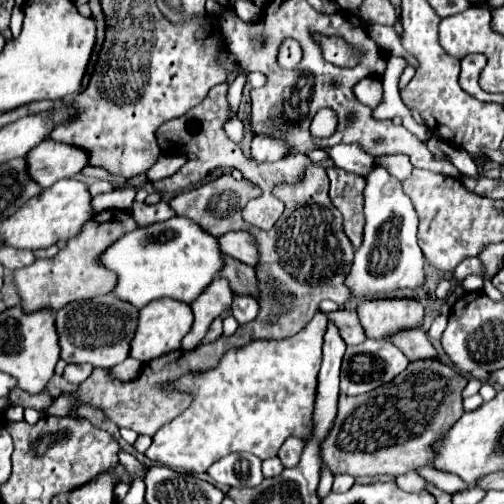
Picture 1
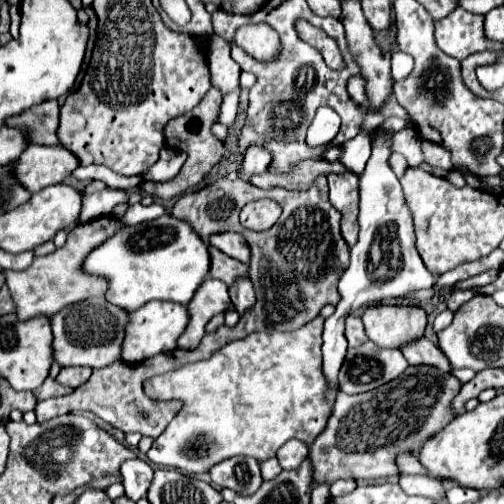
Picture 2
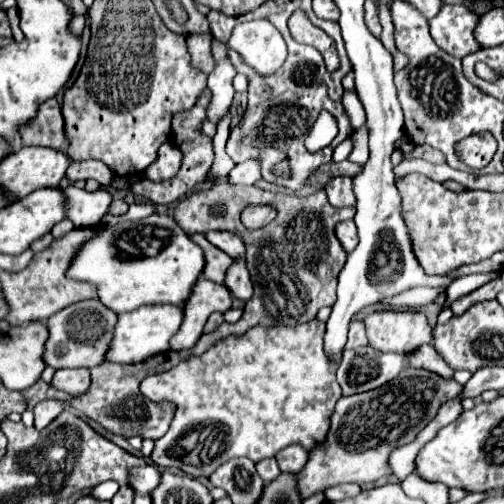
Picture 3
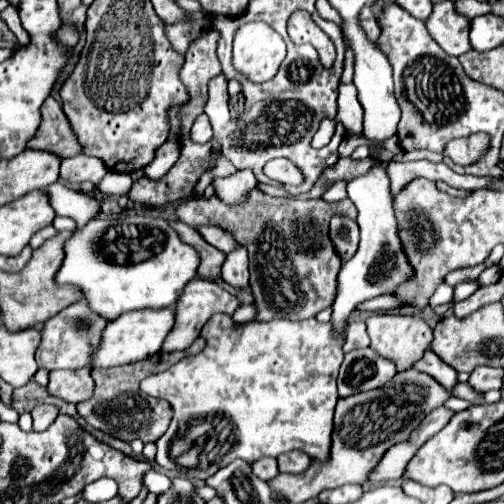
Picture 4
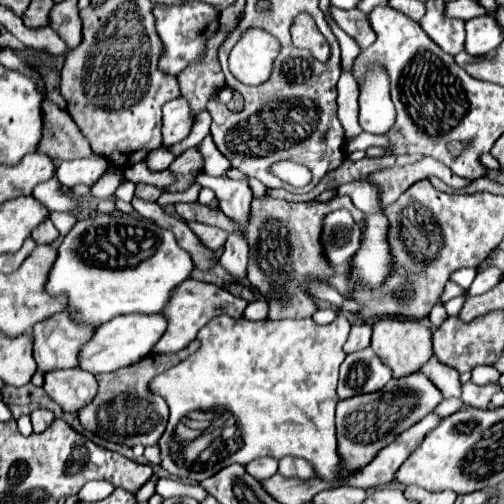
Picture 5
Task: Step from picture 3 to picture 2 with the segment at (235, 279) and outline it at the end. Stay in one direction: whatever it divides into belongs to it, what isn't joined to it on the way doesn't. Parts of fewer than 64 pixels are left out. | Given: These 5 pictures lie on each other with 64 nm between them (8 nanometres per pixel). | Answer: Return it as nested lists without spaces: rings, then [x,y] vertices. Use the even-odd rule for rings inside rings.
[[[240,276],[240,280],[234,280],[234,284],[230,286],[230,298],[232,304],[236,306],[236,310],[242,314],[244,310],[252,308],[256,298],[254,298],[254,288],[252,282],[246,276]]]

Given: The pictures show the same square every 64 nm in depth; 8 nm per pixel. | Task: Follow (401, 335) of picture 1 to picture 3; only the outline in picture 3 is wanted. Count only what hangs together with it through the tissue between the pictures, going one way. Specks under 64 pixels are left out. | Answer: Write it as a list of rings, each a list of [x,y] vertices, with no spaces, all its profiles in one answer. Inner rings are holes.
[[[424,344],[412,356],[408,356],[408,364],[412,368],[424,368],[424,370],[436,372],[438,376],[442,376],[446,380],[450,380],[454,376],[454,370],[440,358],[440,354],[430,344]]]

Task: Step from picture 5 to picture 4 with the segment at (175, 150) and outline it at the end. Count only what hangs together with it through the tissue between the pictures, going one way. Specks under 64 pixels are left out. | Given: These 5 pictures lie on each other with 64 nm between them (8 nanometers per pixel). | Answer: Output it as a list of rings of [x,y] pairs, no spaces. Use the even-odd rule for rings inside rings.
[[[202,113],[197,117],[191,128],[191,139],[196,143],[206,143],[213,137],[213,130],[208,116]]]

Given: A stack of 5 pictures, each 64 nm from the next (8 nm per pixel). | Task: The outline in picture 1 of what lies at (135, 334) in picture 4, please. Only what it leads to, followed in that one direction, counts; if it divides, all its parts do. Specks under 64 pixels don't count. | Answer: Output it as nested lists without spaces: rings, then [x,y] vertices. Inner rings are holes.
[[[160,298],[160,300],[152,300],[150,304],[146,304],[140,310],[138,316],[138,330],[136,336],[132,338],[132,348],[130,348],[130,356],[140,360],[140,362],[148,362],[156,356],[174,352],[180,348],[180,340],[188,334],[190,326],[192,326],[192,310],[188,304],[172,300],[172,298]]]

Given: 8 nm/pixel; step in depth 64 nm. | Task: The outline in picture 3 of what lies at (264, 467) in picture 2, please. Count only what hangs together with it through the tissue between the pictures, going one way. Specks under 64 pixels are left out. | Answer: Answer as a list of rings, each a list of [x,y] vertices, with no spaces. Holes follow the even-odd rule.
[[[274,458],[260,460],[260,462],[256,464],[256,472],[258,472],[258,476],[260,476],[266,484],[270,484],[272,480],[276,480],[276,476],[280,476],[280,468],[278,468],[278,464],[276,464]]]

